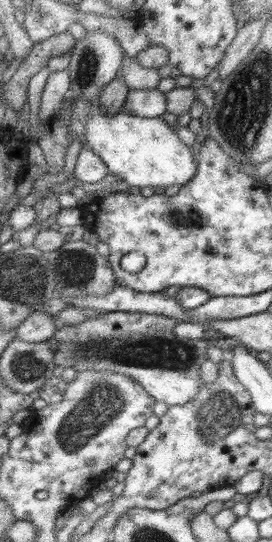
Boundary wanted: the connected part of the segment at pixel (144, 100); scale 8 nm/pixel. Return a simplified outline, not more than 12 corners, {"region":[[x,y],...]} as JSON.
{"region":[[155,88],[129,90],[123,109],[160,117],[165,97]]}

